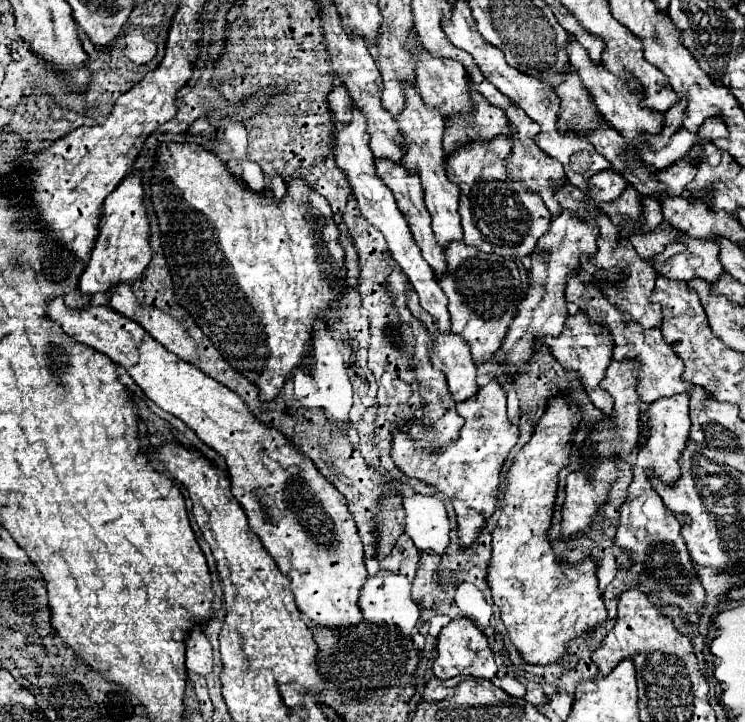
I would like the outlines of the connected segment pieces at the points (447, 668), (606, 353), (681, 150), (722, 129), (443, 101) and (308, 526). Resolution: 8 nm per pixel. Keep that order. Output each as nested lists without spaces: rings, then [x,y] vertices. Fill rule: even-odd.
[[[459,618],[451,620],[445,628],[441,628],[437,636],[437,658],[433,662],[433,674],[441,680],[447,680],[451,676],[463,674],[463,676],[473,676],[473,678],[493,678],[497,672],[493,652],[487,646],[485,634],[469,620],[469,618]]]
[[[575,312],[573,316],[567,318],[565,322],[565,330],[561,332],[561,336],[557,338],[545,338],[545,344],[551,348],[551,354],[561,362],[561,366],[569,372],[575,372],[577,378],[581,380],[587,396],[591,398],[591,402],[601,408],[601,412],[609,414],[611,408],[613,408],[613,400],[611,396],[599,388],[599,382],[603,380],[605,376],[605,370],[609,366],[609,360],[611,360],[611,346],[613,346],[613,340],[611,336],[607,336],[609,332],[601,326],[601,322],[591,322],[583,312]]]
[[[681,128],[677,134],[671,136],[669,144],[663,150],[659,150],[659,152],[645,152],[645,150],[641,150],[641,158],[643,158],[645,164],[655,166],[657,170],[661,170],[661,168],[667,168],[669,164],[673,164],[675,160],[687,156],[691,146],[697,144],[697,142],[699,140],[697,140],[695,134],[691,134],[685,128]]]
[[[711,116],[711,120],[705,120],[699,126],[697,136],[699,136],[701,144],[707,144],[707,142],[713,142],[715,138],[727,136],[727,126],[723,124],[723,120],[719,120],[719,116]]]
[[[417,44],[417,54],[413,54],[413,60],[417,62],[415,68],[415,84],[417,84],[417,92],[421,94],[423,102],[431,108],[437,108],[441,112],[441,116],[449,116],[455,112],[469,112],[471,108],[471,98],[469,98],[469,88],[465,82],[465,68],[461,62],[457,60],[449,60],[449,58],[435,58],[431,56],[431,52],[427,52],[421,44]]]
[[[57,296],[55,300],[51,300],[51,306],[47,306],[47,318],[57,322],[71,338],[95,348],[97,352],[107,354],[113,362],[125,366],[129,376],[139,384],[139,388],[147,394],[149,400],[153,400],[161,410],[183,420],[207,446],[211,446],[217,454],[225,458],[233,496],[245,508],[253,532],[261,538],[263,546],[273,556],[277,568],[283,572],[283,576],[289,578],[295,604],[299,612],[303,612],[303,616],[307,618],[307,624],[335,630],[351,628],[363,622],[363,614],[357,604],[361,588],[367,580],[367,570],[363,564],[363,544],[357,536],[357,528],[353,516],[347,510],[345,498],[315,468],[309,458],[295,450],[281,432],[257,422],[245,402],[233,390],[213,380],[197,366],[179,360],[179,356],[171,356],[171,352],[167,352],[163,344],[147,336],[145,328],[139,328],[139,324],[125,316],[119,316],[119,312],[113,312],[107,306],[85,306],[73,310],[67,308],[61,296]]]

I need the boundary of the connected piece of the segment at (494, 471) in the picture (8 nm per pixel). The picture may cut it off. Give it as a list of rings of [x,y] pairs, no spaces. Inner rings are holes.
[[[491,380],[489,384],[479,388],[475,398],[457,404],[457,410],[461,410],[461,416],[465,418],[465,426],[459,432],[459,440],[453,442],[445,452],[425,454],[417,450],[405,434],[397,434],[393,440],[391,458],[407,478],[415,478],[423,484],[433,486],[437,492],[451,496],[451,506],[457,516],[457,534],[461,540],[459,546],[463,550],[479,538],[481,526],[485,522],[481,512],[489,512],[489,516],[493,514],[501,466],[519,438],[517,426],[507,420],[505,398],[507,396],[503,386],[497,380]]]

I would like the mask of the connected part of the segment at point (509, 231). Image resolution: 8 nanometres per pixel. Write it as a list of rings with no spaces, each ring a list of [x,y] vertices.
[[[495,136],[487,146],[479,142],[459,148],[455,154],[451,154],[451,158],[447,158],[445,170],[447,178],[461,190],[459,214],[465,232],[463,242],[487,254],[521,260],[529,256],[535,250],[535,242],[549,232],[551,214],[537,194],[523,190],[521,184],[515,184],[509,178],[509,156],[511,142],[507,142],[503,136]]]

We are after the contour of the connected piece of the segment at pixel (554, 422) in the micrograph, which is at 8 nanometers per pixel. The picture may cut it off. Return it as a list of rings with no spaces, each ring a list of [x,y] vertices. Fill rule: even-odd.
[[[555,398],[549,402],[531,440],[517,452],[505,476],[505,486],[501,490],[501,518],[491,534],[493,554],[487,568],[487,584],[491,588],[493,602],[501,610],[501,620],[507,628],[511,644],[517,648],[519,656],[527,664],[557,664],[567,652],[567,642],[583,634],[591,634],[597,624],[607,620],[607,610],[597,588],[597,568],[591,558],[583,558],[579,566],[563,566],[553,554],[547,538],[547,528],[551,524],[551,514],[555,506],[557,474],[563,466],[567,466],[573,434],[577,430],[579,420],[581,414],[575,404],[567,402],[565,398]]]

